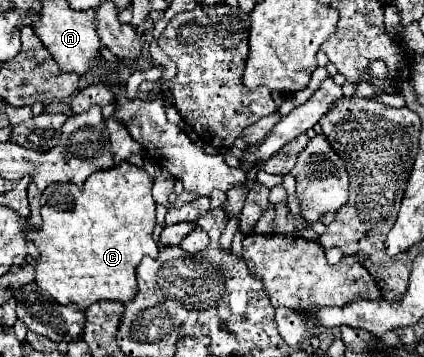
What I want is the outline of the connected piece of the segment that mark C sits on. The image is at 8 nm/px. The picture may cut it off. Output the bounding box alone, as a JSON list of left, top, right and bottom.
[27,162,159,310]

